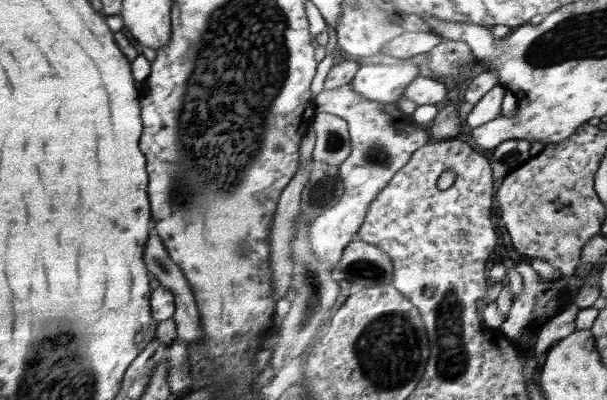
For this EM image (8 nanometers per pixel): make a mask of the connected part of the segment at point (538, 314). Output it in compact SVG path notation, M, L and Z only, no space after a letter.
M525 259L518 262L515 269L523 278L523 291L515 298L513 304L511 304L509 316L497 330L499 333L507 336L508 340L513 341L521 339L528 333L538 332L543 326L551 322L553 318L567 310L568 306L571 306L572 301L574 301L574 298L571 297L571 291L569 291L569 285L558 288L557 280L553 282L541 281L539 274Z

